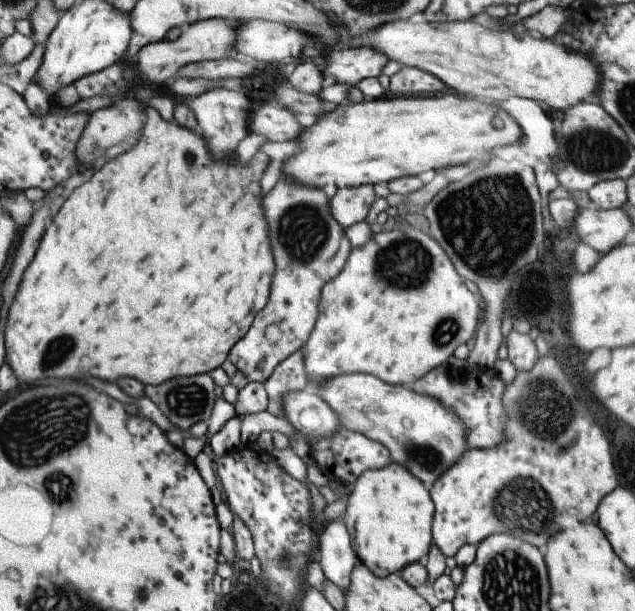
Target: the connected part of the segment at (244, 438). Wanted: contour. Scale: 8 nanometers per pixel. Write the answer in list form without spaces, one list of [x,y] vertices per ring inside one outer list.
[[[266,410],[257,414],[245,414],[241,417],[240,443],[255,444],[261,432],[274,430],[287,438],[297,436],[296,430],[284,418],[277,418]]]

